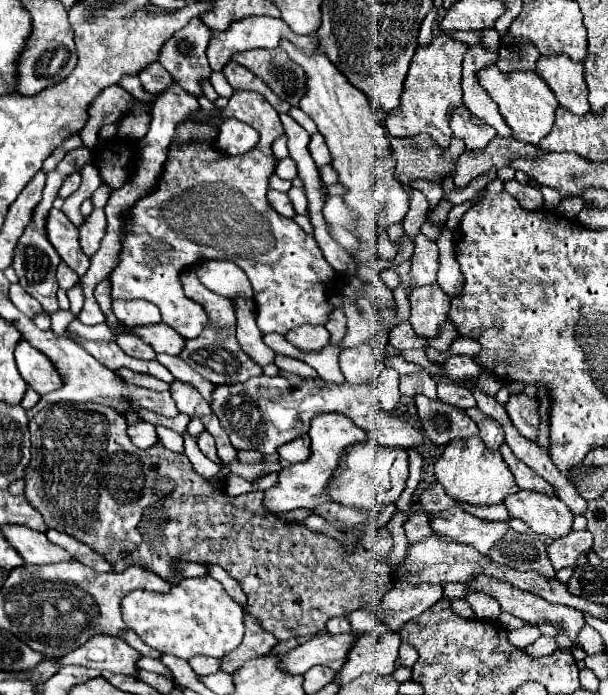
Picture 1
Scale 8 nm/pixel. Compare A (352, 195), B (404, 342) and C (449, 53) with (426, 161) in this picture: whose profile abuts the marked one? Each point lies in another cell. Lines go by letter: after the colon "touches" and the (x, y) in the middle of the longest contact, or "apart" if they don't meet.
A: touches (395, 162)
B: apart
C: touches (425, 134)

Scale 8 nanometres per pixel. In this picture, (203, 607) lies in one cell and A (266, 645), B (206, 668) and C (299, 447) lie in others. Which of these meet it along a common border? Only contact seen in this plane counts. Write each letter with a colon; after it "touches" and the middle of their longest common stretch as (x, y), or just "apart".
A: touches (241, 639)
B: touches (203, 655)
C: apart

